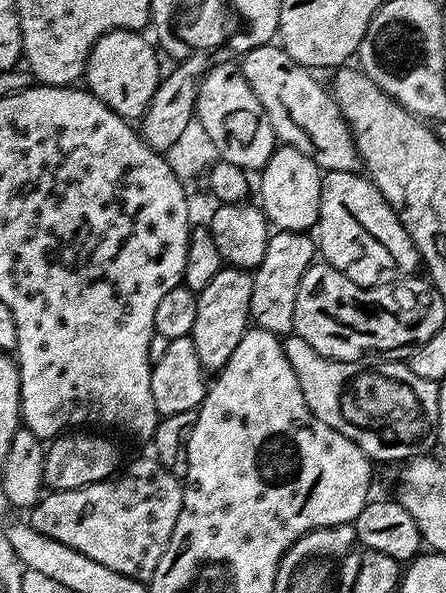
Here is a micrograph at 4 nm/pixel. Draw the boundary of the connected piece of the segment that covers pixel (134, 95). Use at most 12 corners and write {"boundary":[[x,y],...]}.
{"boundary":[[131,29],[95,43],[83,84],[139,119],[162,78],[158,49]]}

